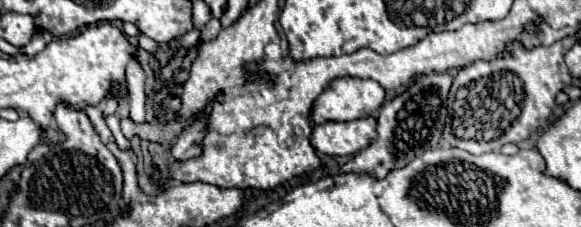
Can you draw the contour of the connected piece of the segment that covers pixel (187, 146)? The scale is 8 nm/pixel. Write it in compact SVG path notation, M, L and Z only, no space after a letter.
M205 119L195 121L189 129L183 131L183 135L179 137L179 141L171 147L171 155L179 161L183 159L191 159L197 157L201 153L201 139L203 139L203 127L205 127Z

